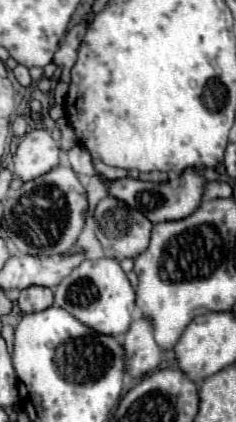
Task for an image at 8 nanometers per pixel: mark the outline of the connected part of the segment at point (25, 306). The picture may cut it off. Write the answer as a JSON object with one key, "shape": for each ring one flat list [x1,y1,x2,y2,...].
{"shape":[[26,287,16,295,16,299,22,313,36,313,52,305,54,293,48,287]]}

